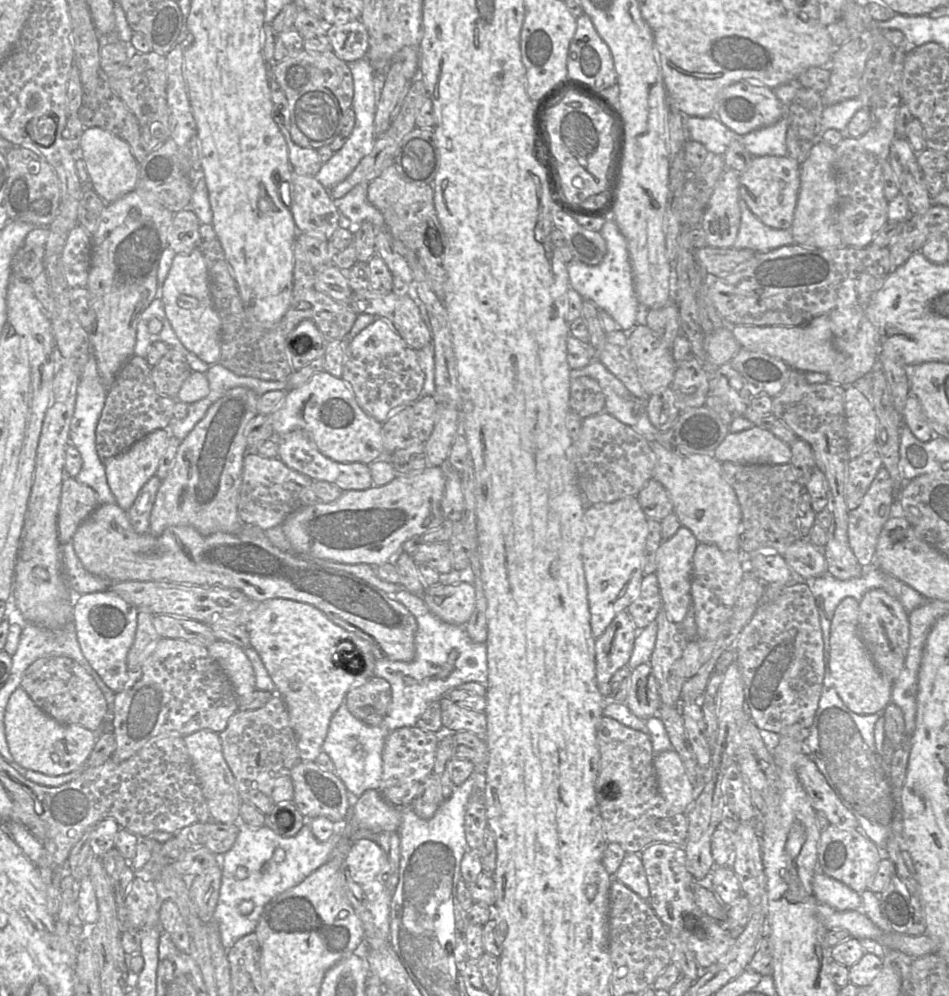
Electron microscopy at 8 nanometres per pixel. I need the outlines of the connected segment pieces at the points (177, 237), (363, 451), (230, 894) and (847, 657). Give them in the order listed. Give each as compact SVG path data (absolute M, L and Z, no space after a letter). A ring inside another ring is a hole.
M186 208L173 217L169 230L168 246L176 254L189 254L198 248L200 221L191 208Z
M326 371L314 374L298 388L288 389L283 402L270 414L270 418L274 437L302 429L323 455L337 462L371 464L386 453L382 423L362 410L354 392L341 377Z
M308 820L292 837L281 837L265 825L253 828L244 822L238 822L238 826L239 833L233 846L220 856L222 878L218 902L213 913L213 919L219 925L221 943L227 951L240 938L255 931L265 906L274 897L301 883L325 864L347 834L346 822L325 842L315 838ZM277 848L285 851L285 859L282 862L276 862L273 858ZM244 900L254 903L253 910L246 915L239 911L239 904Z
M845 598L836 608L830 630L830 673L845 706L857 715L883 714L891 703L892 684L880 673L859 635L859 602Z

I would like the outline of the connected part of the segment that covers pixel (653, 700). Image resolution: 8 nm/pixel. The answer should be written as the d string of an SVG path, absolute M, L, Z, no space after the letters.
M649 663L640 664L632 669L630 689L625 704L644 721L658 716L661 701L657 680Z

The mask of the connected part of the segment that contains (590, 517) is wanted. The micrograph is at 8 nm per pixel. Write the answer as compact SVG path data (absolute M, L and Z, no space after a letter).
M627 496L612 503L591 505L585 511L585 535L582 543L583 567L588 589L591 630L595 639L601 637L613 619L632 604L638 596L644 577L648 518L636 496Z

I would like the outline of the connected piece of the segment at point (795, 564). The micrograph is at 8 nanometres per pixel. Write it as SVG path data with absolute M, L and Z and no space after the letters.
M800 539L783 555L796 578L806 581L827 573L824 549L816 548L808 539Z

